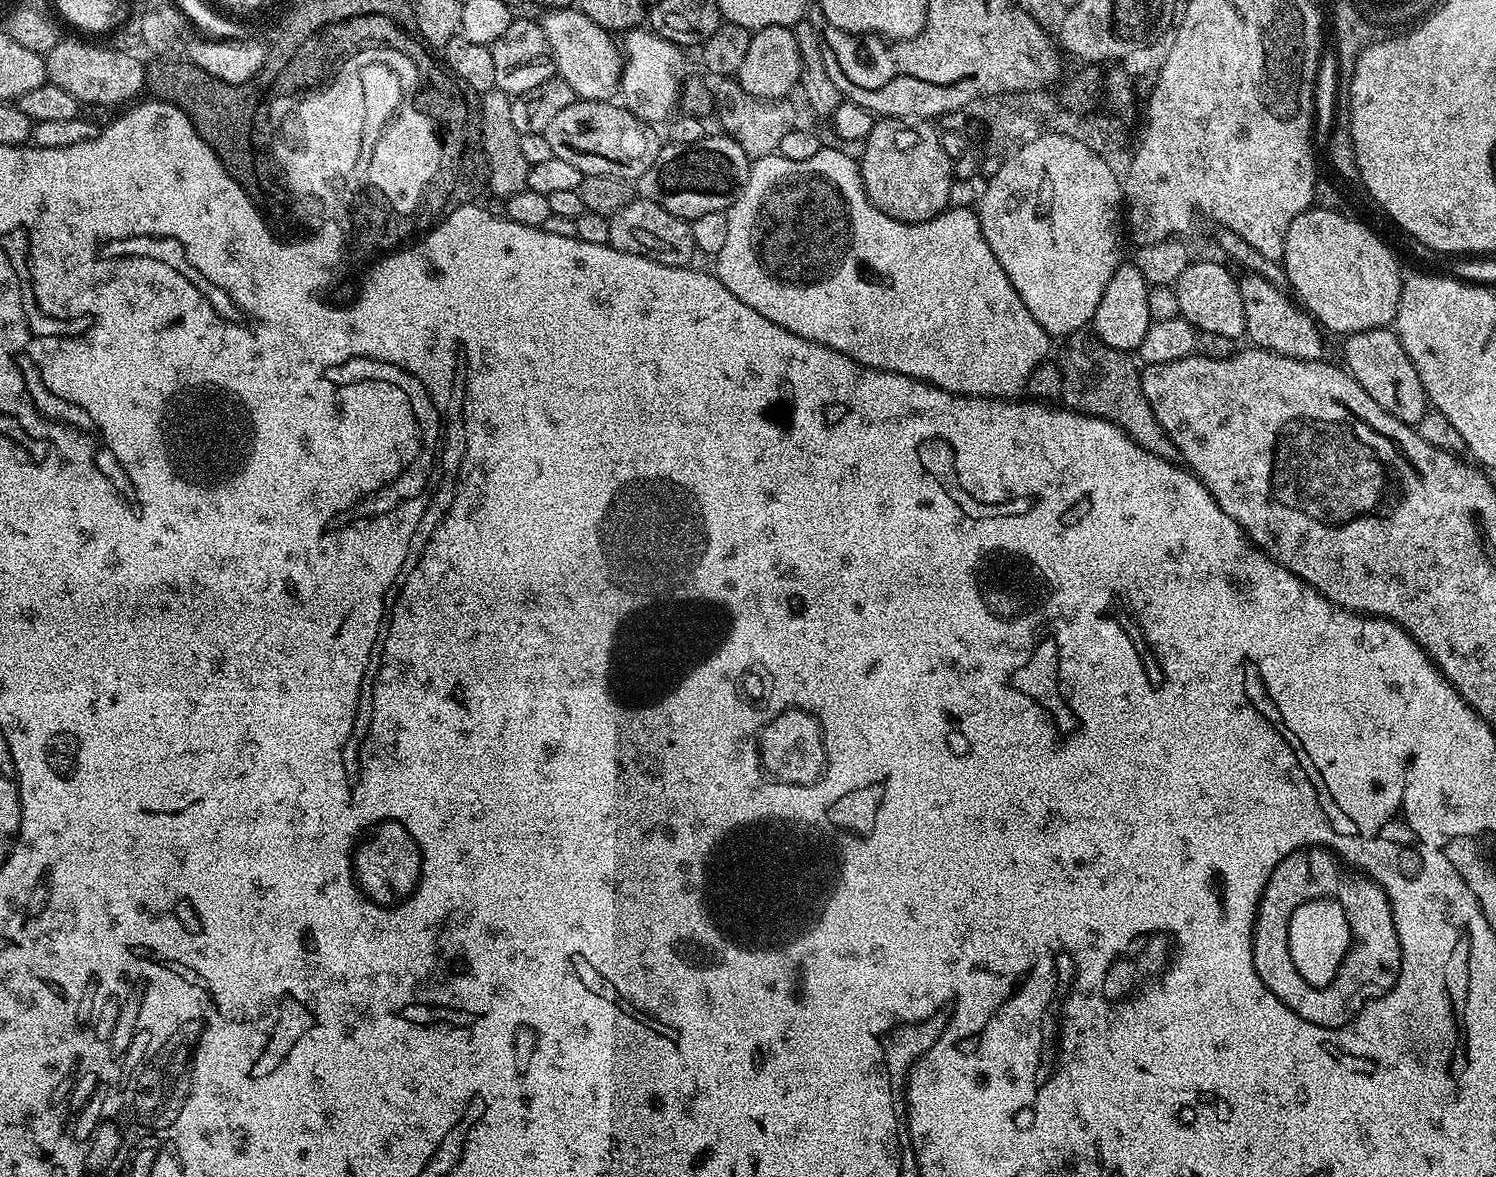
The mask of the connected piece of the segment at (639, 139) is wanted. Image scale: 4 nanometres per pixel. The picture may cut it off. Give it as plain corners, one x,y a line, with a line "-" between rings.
577,98
553,118
543,133
546,142
550,142
552,155
570,162
570,166
582,170
585,176
614,174
636,182
650,170
660,153
662,140
656,137
656,131
653,125
639,120
619,103

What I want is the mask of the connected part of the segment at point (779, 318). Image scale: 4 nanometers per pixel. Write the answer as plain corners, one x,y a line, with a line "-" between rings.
824,146
806,162
790,162
790,158
782,158
778,154
753,159
746,186
742,186
727,214
730,231
722,250
714,257
714,275
726,286
726,290
730,290
730,294
734,294
734,298
746,302
750,310
758,310
762,318
770,318
770,322
790,330
790,334
798,334
810,342
838,350
868,368
925,380
927,384
947,392
957,392
959,396
1015,397
1025,391
1032,371
1045,363
1047,356
1044,355
1050,343
1048,331
1034,322
1034,314
1026,310
1026,302
1022,302
1022,298
1018,298
1018,290
1010,286
1010,278
1006,278
1006,270
998,266
998,258
994,258
994,250
990,250
990,242
986,242
982,234
979,215
973,209
971,212
968,208
952,206
921,224
907,224
890,218
870,202
860,177
859,163
836,148

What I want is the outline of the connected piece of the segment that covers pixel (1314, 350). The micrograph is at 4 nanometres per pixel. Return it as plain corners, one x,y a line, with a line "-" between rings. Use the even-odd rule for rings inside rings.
1248,274
1243,279
1239,281
1239,285
1242,294
1242,310
1246,314
1244,331
1247,339
1252,339
1249,341
1257,348
1277,352
1286,358
1321,359
1320,335
1322,335
1322,329
1311,315
1303,307
1297,306
1295,303
1292,305
1280,293
1283,291
1266,278

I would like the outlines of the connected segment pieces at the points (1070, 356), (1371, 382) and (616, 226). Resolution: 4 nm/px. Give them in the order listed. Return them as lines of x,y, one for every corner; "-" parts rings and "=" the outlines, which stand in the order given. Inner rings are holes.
1073,334
1067,337
1058,357
1062,374
1060,400
1063,407
1109,420
1110,423
1117,424
1135,444
1142,446
1142,450
1163,460
1179,461
1180,449
1168,437
1166,430
1162,430
1162,422
1154,418
1154,410
1150,402
1146,402
1146,394
1142,394
1141,369
1136,368
1137,361
1127,352
1106,346
1106,342
1099,340
1095,334
1084,335
=
1391,327
1371,328
1351,333
1345,340
1348,341
1344,344
1343,363
1358,386
1362,386
1362,390
1366,390
1386,414
1398,418
1398,422
1416,426
1430,410
1428,395
1424,392
1422,378
1418,378
1418,370
1414,370
1414,362
1410,362
1395,331
=
634,198
630,206
622,206
610,217
610,244
626,254
638,254
671,268
689,267
698,256
691,223
662,210
658,202
643,198

